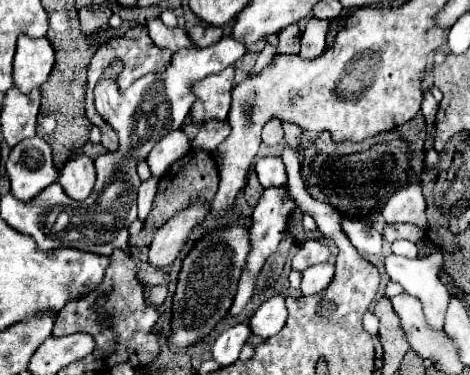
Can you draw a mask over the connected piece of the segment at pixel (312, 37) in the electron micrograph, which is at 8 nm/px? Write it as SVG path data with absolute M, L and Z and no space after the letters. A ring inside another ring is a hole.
M310 18L302 32L302 38L300 38L298 56L306 58L306 60L318 58L320 52L326 48L326 32L328 32L328 20Z

